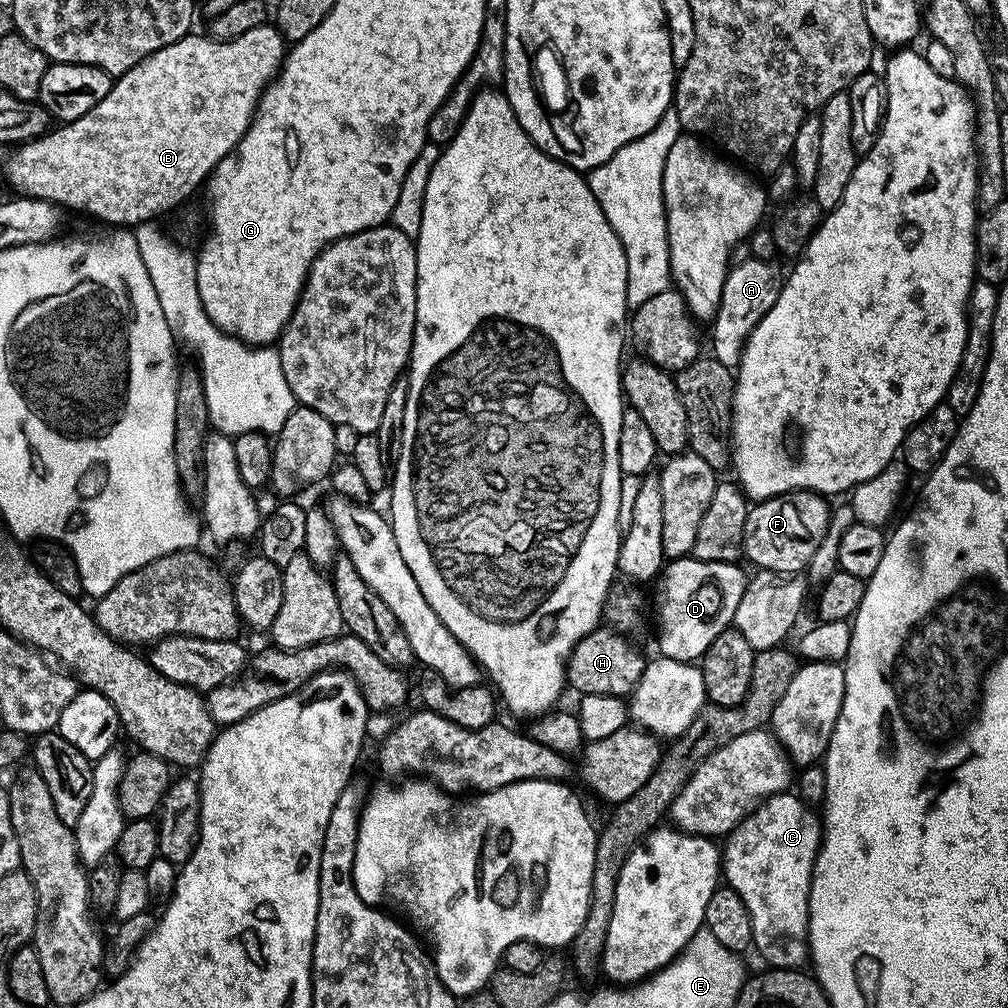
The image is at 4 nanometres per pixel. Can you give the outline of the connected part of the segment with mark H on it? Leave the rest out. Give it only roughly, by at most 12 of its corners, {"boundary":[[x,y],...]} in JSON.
{"boundary":[[597,626],[574,646],[566,680],[583,695],[631,697],[643,656]]}

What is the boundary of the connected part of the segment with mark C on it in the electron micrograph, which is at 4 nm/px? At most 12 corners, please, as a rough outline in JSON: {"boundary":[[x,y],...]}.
{"boundary":[[791,791],[722,844],[768,968],[808,955],[822,820]]}

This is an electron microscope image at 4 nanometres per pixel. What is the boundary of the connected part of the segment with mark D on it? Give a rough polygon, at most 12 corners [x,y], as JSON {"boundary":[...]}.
{"boundary":[[665,563],[659,655],[696,662],[736,619],[739,563]]}

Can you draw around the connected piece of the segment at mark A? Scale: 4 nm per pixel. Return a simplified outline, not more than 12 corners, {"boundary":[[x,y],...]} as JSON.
{"boundary":[[771,260],[732,264],[712,327],[711,355],[735,369],[774,306]]}

